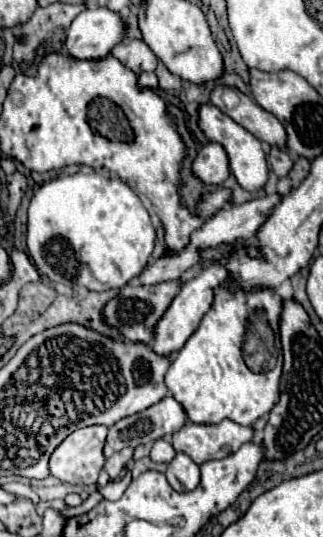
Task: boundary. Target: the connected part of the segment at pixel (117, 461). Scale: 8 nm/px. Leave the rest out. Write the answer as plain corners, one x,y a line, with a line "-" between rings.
122,449
122,451
114,453
112,457
106,459
106,463
104,463
104,471
106,471
112,479
118,479
122,467
126,465
126,461
132,459
132,453
134,453
134,449

